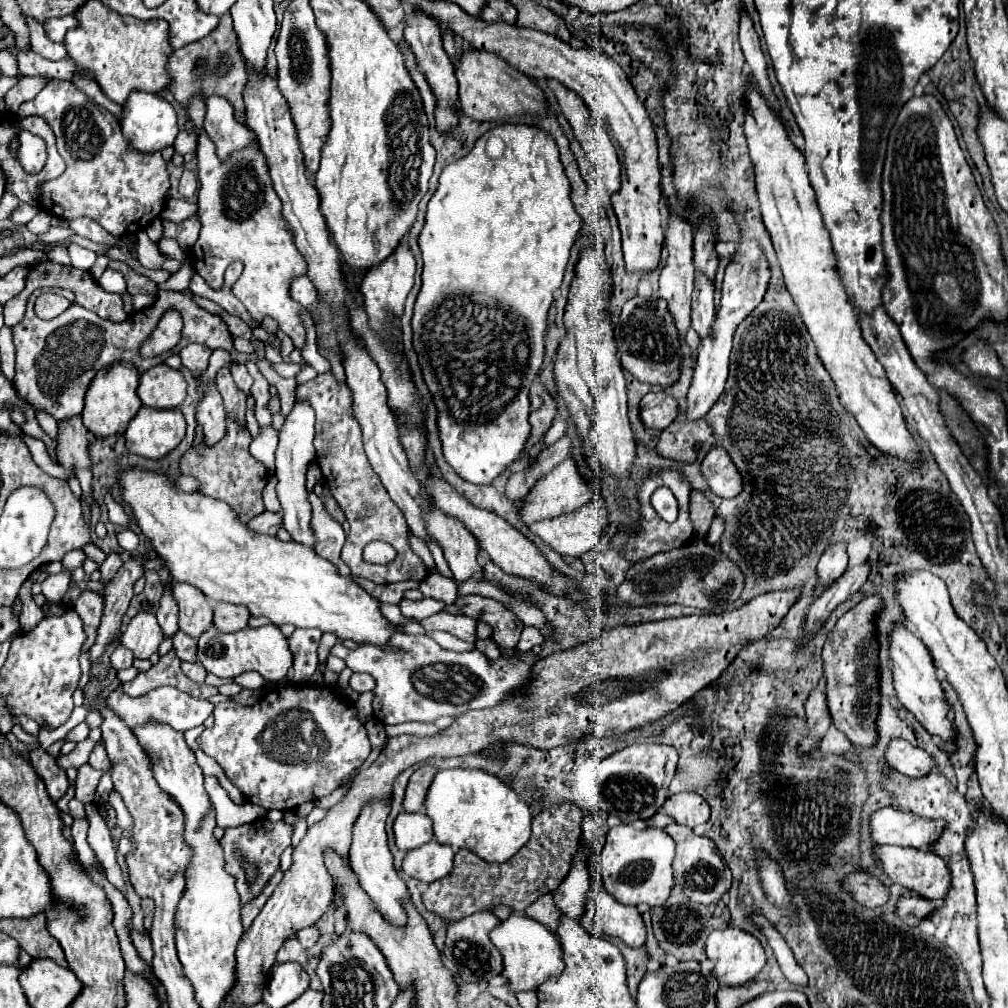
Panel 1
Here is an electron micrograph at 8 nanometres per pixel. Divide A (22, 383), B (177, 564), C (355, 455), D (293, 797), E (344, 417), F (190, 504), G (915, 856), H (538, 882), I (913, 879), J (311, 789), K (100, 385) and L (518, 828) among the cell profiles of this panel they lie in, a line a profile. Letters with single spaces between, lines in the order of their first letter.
A
B F
C E
D J
G I
H
K
L

